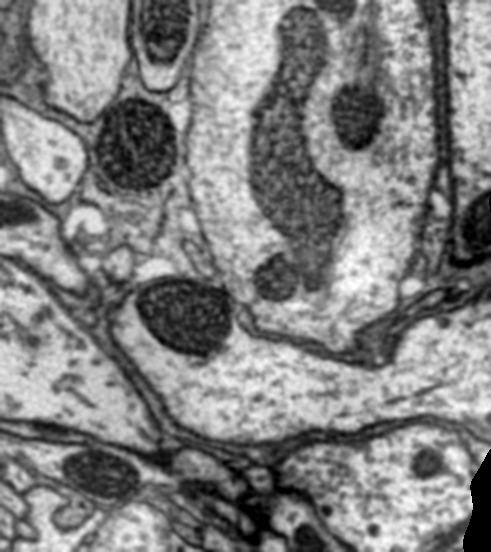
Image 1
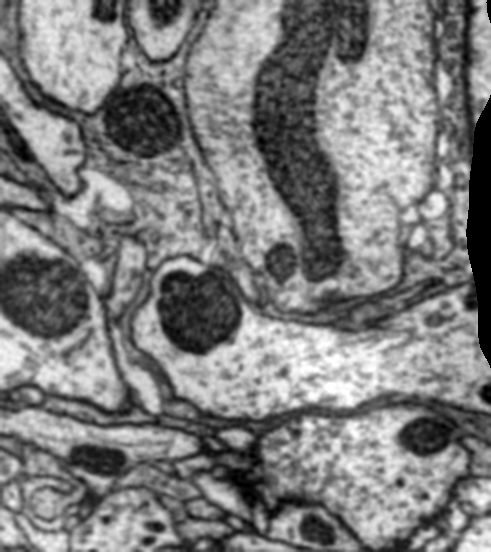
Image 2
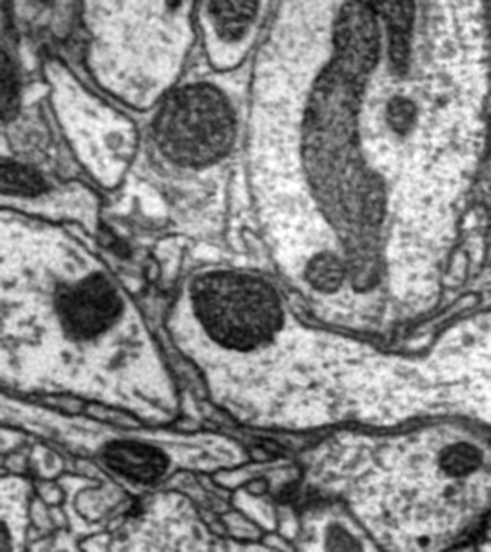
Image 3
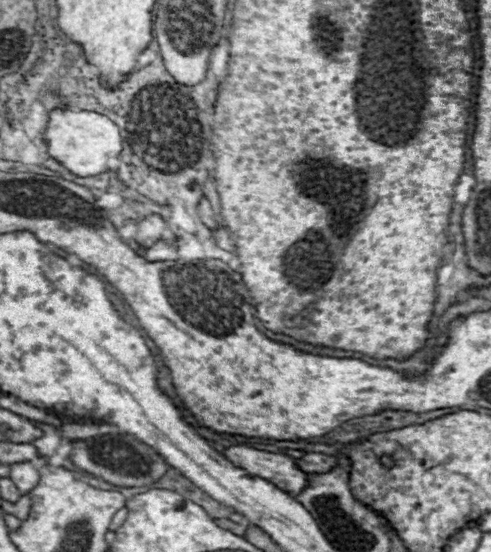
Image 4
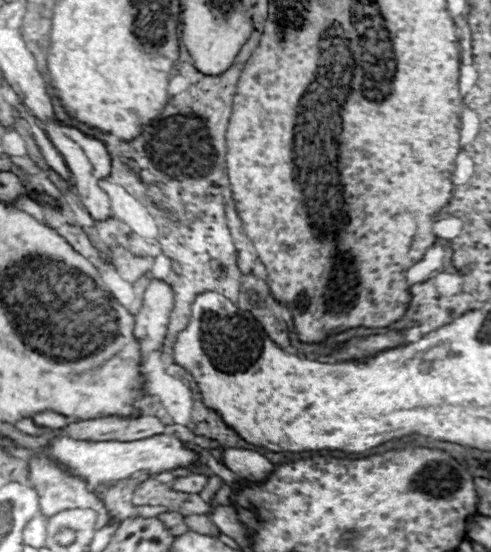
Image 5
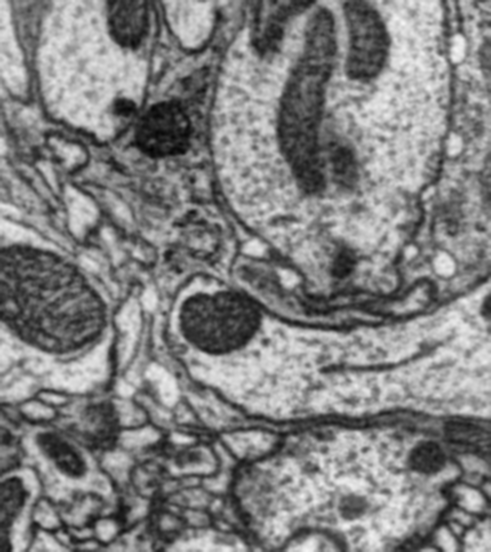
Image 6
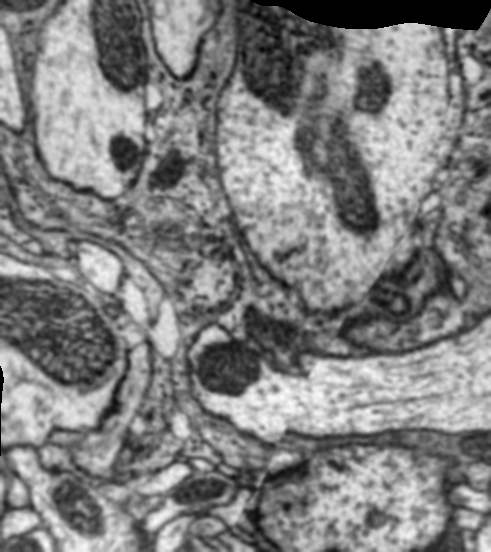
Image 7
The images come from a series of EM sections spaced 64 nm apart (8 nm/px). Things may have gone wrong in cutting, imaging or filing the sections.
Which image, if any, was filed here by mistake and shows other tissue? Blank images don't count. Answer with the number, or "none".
none

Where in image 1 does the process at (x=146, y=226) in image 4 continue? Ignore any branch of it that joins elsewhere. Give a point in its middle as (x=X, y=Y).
(x=119, y=263)

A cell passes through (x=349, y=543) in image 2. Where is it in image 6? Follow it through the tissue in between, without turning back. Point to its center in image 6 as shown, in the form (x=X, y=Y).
(x=321, y=547)

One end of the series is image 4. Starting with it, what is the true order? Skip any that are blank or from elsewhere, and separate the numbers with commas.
4, 1, 3, 2, 5, 6, 7

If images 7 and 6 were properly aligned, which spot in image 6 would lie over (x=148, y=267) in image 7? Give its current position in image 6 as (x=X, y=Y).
(x=132, y=226)

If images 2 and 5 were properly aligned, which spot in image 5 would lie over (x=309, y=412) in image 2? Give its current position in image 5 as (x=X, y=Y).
(x=325, y=454)

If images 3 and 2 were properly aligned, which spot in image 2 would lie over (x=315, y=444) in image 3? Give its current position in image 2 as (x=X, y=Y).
(x=279, y=432)

